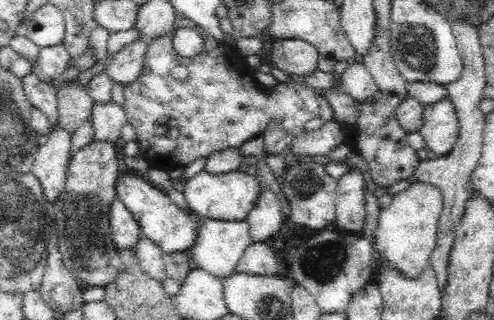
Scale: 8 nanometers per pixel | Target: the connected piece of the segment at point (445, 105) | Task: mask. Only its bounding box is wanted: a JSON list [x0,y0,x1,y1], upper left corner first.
[420,96,459,155]

